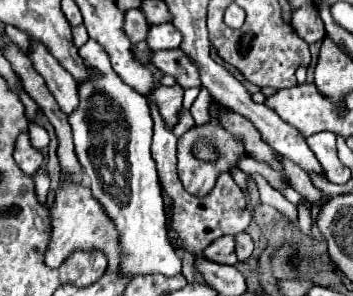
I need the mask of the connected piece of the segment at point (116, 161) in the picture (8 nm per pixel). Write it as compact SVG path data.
M89 39L79 49L79 55L83 57L85 67L97 71L97 75L89 81L77 83L79 107L77 113L69 115L69 125L73 131L75 153L83 173L89 177L91 191L121 233L121 273L129 277L145 273L173 277L181 273L181 259L165 231L163 199L155 161L151 157L153 119L149 115L147 99L121 81L111 67L109 55L97 41Z

